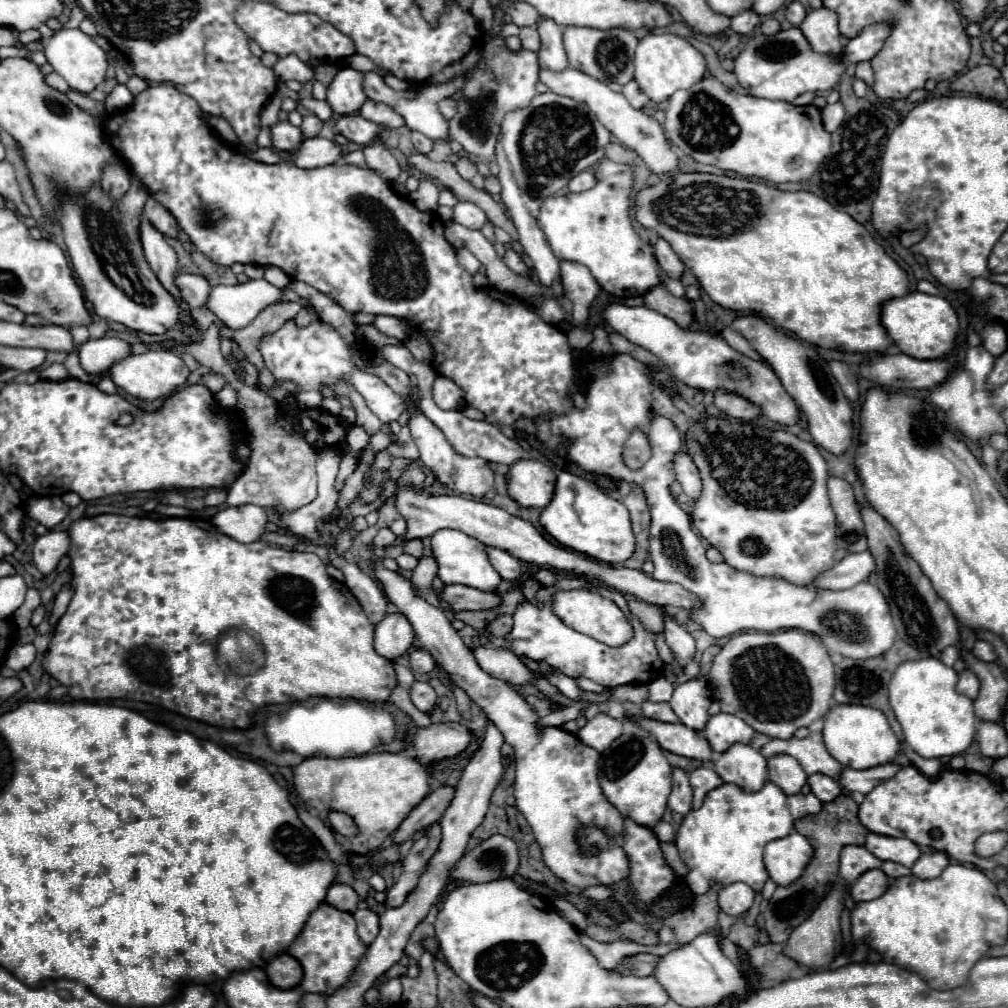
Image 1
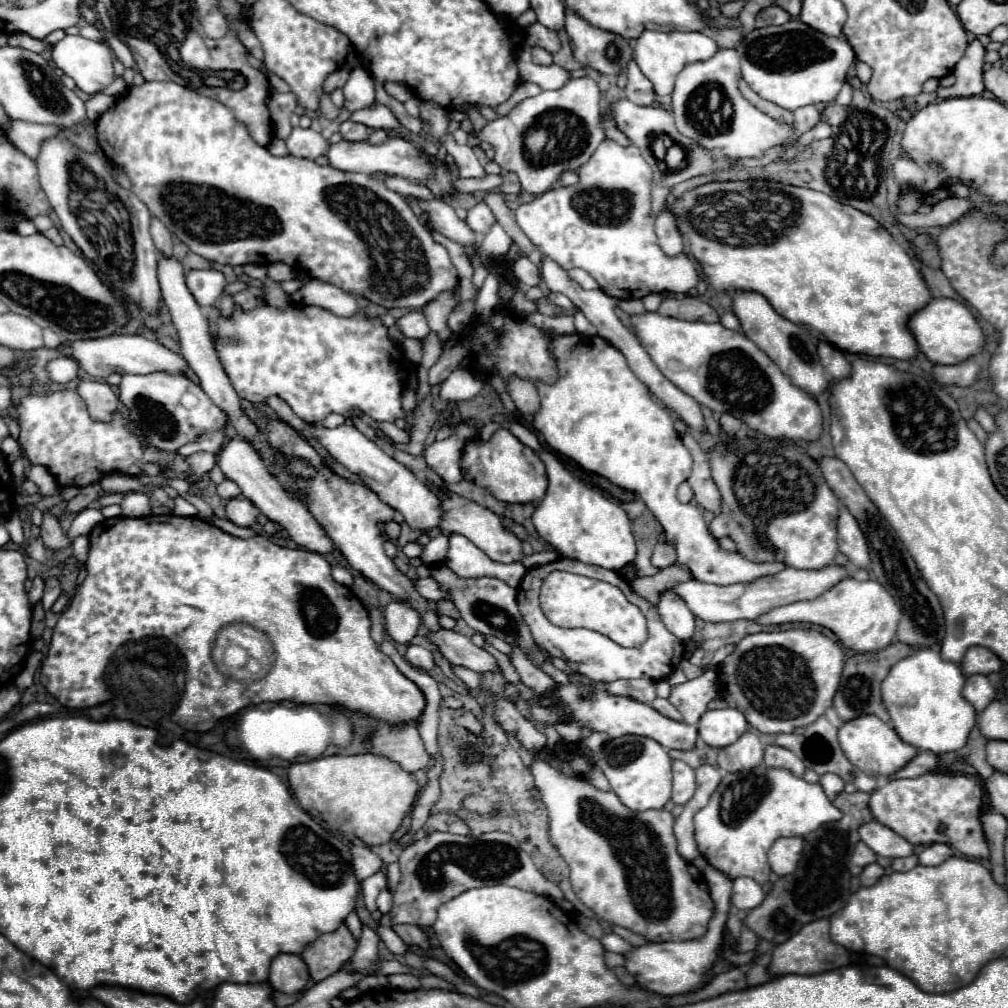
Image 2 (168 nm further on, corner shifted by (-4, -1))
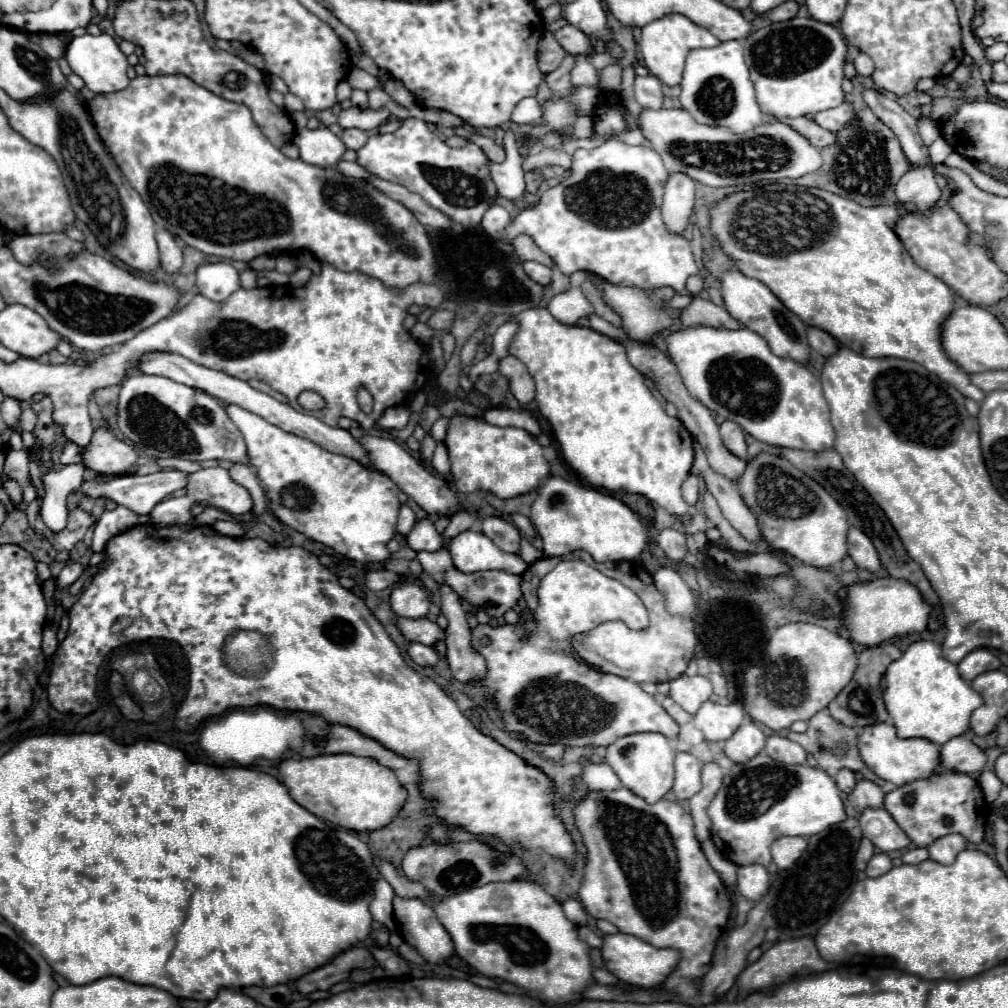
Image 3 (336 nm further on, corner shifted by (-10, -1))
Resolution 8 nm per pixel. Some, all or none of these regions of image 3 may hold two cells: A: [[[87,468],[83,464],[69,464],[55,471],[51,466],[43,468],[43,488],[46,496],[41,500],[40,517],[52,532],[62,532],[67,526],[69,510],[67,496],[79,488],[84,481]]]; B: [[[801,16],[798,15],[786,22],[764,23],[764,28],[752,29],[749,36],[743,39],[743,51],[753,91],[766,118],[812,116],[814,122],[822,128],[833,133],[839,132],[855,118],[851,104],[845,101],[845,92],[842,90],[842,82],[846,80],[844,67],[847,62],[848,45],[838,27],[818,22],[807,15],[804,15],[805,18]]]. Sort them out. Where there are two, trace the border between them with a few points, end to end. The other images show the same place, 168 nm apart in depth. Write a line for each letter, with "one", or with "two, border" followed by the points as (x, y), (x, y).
A: one
B: two, border (845, 101), (834, 107), (818, 111), (812, 116)

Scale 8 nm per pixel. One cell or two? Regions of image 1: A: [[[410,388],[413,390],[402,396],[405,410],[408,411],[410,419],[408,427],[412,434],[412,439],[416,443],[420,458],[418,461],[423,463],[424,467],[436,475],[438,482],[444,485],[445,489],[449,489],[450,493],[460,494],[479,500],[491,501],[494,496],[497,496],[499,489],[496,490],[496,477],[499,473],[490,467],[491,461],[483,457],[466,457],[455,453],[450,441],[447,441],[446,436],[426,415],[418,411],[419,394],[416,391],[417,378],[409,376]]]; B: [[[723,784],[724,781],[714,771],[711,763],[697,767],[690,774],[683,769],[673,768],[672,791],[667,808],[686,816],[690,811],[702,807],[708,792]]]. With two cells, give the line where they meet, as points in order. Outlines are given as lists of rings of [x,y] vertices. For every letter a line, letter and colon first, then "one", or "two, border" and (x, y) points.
A: one
B: two, border (689, 774), (688, 781), (692, 790), (693, 809)

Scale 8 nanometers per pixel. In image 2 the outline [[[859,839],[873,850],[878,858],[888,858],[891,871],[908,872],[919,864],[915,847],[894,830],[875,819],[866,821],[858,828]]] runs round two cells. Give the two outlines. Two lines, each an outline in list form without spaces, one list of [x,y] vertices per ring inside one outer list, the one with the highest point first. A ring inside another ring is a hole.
[[[875,819],[860,825],[858,832],[861,842],[867,844],[880,859],[884,856],[888,858],[887,861],[890,861],[916,853],[913,844]]]
[[[916,852],[915,854],[911,854],[911,856],[890,860],[889,867],[891,871],[908,872],[908,870],[912,870],[912,868],[916,867],[918,864],[919,858]]]

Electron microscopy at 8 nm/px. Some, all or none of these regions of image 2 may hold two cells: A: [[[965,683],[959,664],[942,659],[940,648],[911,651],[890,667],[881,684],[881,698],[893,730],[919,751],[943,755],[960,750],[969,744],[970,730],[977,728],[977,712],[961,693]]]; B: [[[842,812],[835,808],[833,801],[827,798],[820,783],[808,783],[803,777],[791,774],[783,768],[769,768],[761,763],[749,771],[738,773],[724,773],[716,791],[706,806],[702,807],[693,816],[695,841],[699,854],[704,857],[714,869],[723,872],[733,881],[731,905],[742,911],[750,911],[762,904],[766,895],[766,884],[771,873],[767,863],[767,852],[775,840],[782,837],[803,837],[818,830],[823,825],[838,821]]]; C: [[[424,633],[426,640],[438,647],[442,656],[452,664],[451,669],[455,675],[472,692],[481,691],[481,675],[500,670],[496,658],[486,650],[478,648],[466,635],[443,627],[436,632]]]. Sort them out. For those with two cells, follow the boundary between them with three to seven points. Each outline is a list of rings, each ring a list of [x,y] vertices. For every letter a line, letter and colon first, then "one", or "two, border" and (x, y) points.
A: one
B: two, border (732, 880), (738, 876), (747, 876), (752, 877), (764, 886)
C: two, border (452, 664), (462, 665), (480, 675)

